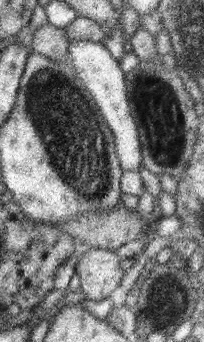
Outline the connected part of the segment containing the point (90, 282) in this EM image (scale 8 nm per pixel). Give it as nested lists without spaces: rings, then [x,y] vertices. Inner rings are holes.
[[[96,247],[85,249],[85,254],[77,261],[76,273],[79,275],[81,282],[79,290],[83,292],[87,299],[99,302],[99,300],[109,297],[111,292],[120,285],[124,270],[120,266],[118,251]]]

